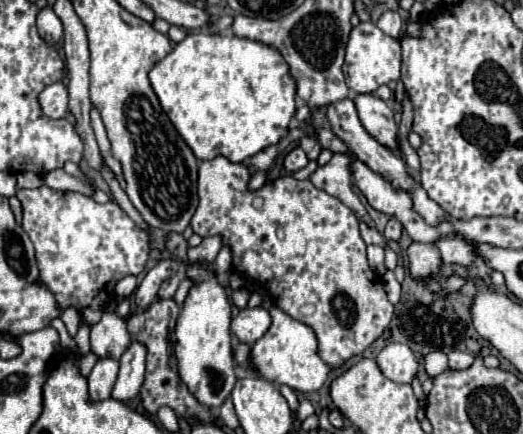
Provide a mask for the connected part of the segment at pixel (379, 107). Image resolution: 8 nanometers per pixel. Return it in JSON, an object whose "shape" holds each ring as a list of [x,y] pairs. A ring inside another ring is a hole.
{"shape":[[[361,93],[355,95],[357,113],[361,117],[361,123],[365,125],[367,133],[373,135],[377,141],[381,141],[385,147],[399,153],[397,145],[397,125],[393,121],[393,111],[389,103],[375,97],[373,93]]]}

